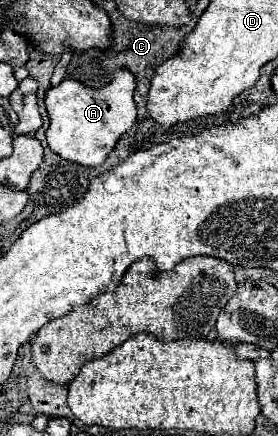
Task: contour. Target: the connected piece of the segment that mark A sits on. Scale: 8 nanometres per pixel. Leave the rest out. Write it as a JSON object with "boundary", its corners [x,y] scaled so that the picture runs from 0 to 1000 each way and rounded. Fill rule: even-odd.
{"boundary":[[[414,156],[363,202],[313,197],[277,165],[241,165],[227,188],[176,202],[162,248],[176,261],[169,330],[219,362],[299,381],[356,381],[406,344],[421,321],[486,284],[493,248],[478,229],[486,174],[457,156]]]}

